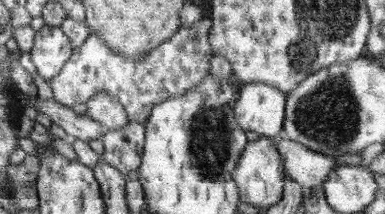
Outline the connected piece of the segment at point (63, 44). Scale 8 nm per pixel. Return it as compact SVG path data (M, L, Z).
M45 24L36 33L30 58L37 74L50 85L53 78L62 72L74 52L72 41L61 27Z

